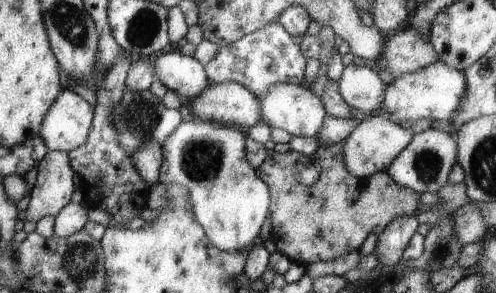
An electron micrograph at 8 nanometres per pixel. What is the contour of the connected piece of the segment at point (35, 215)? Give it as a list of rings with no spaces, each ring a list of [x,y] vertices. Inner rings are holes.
[[[48,151],[37,166],[37,180],[29,191],[26,221],[58,216],[74,194],[74,168],[66,151]]]

